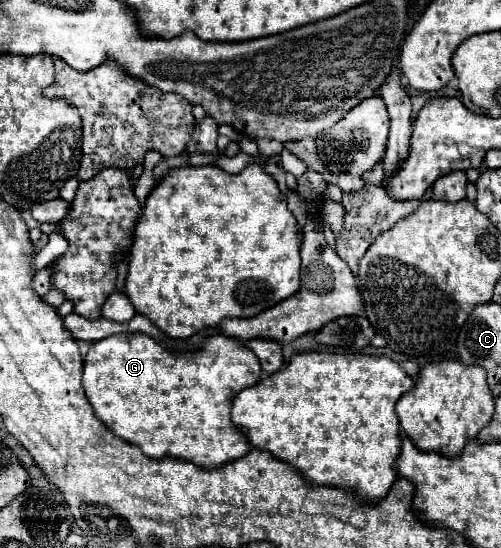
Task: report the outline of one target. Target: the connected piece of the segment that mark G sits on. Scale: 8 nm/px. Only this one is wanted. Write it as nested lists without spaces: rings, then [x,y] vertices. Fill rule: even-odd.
[[[122,333],[106,337],[90,347],[84,361],[82,385],[96,415],[124,441],[138,445],[154,459],[176,457],[210,469],[242,457],[252,449],[244,433],[232,423],[230,407],[232,395],[236,397],[242,389],[256,385],[260,379],[260,361],[256,361],[250,349],[230,337],[212,337],[202,351],[174,353],[144,333]]]

